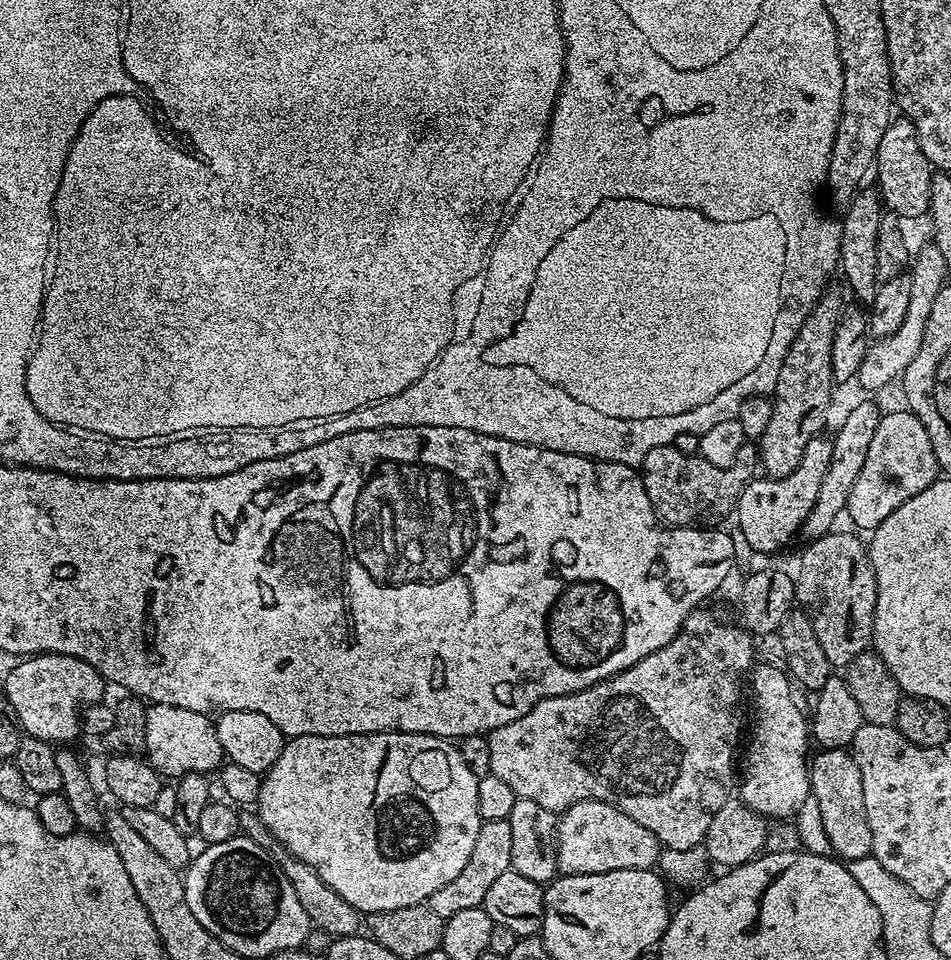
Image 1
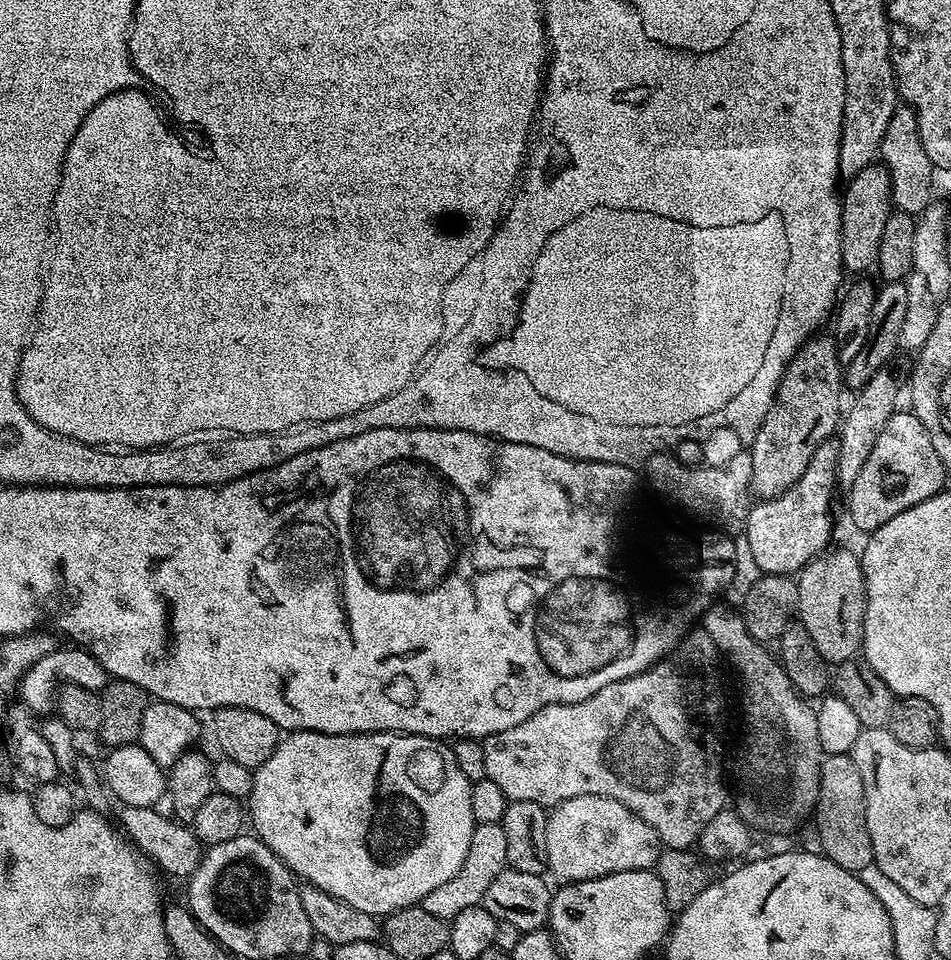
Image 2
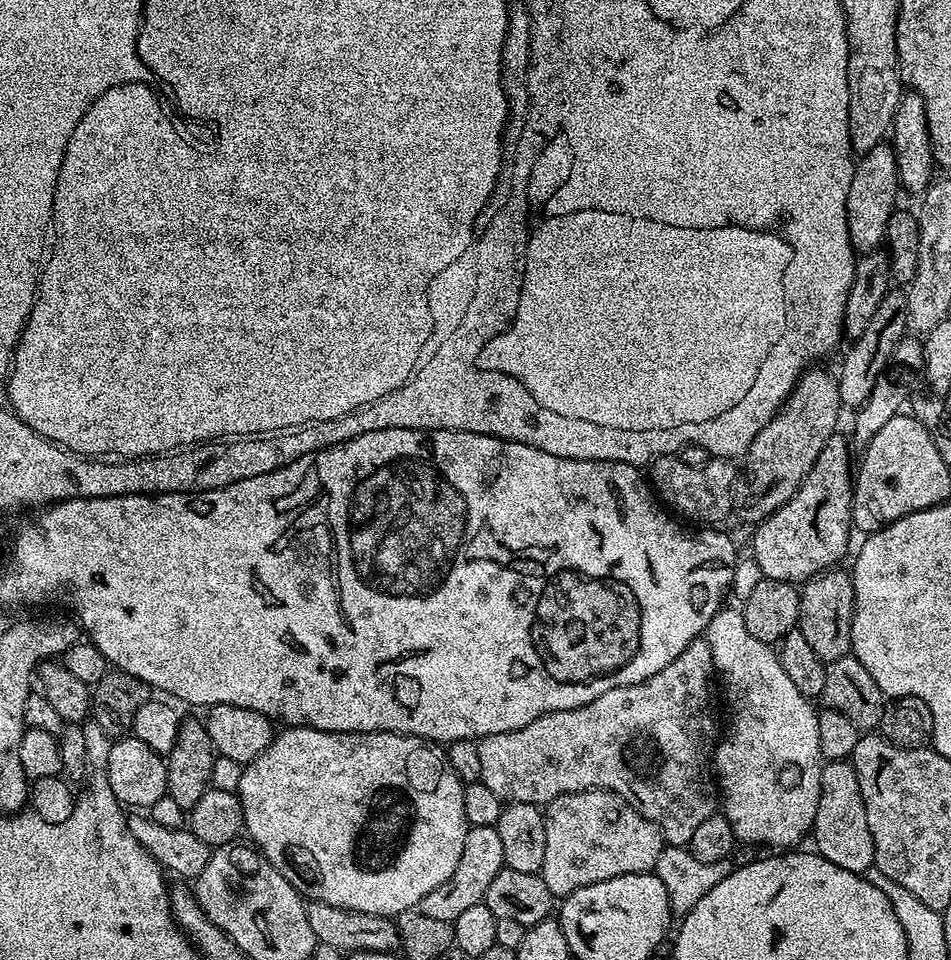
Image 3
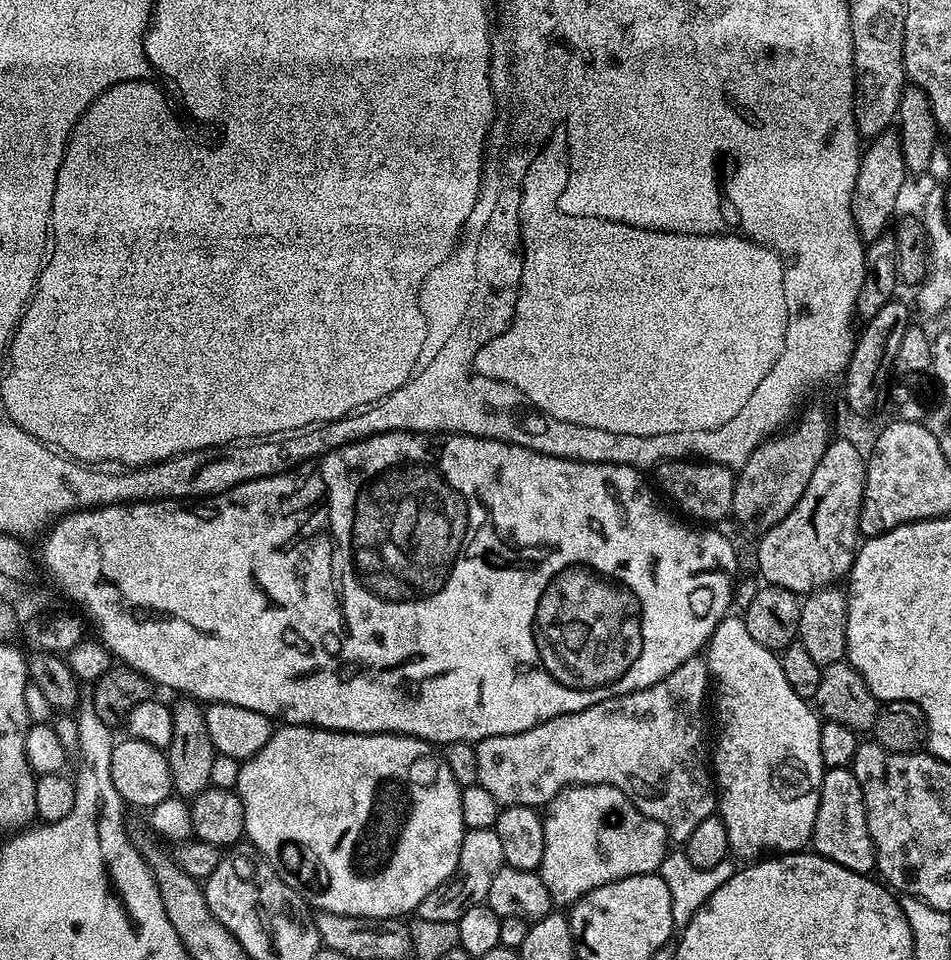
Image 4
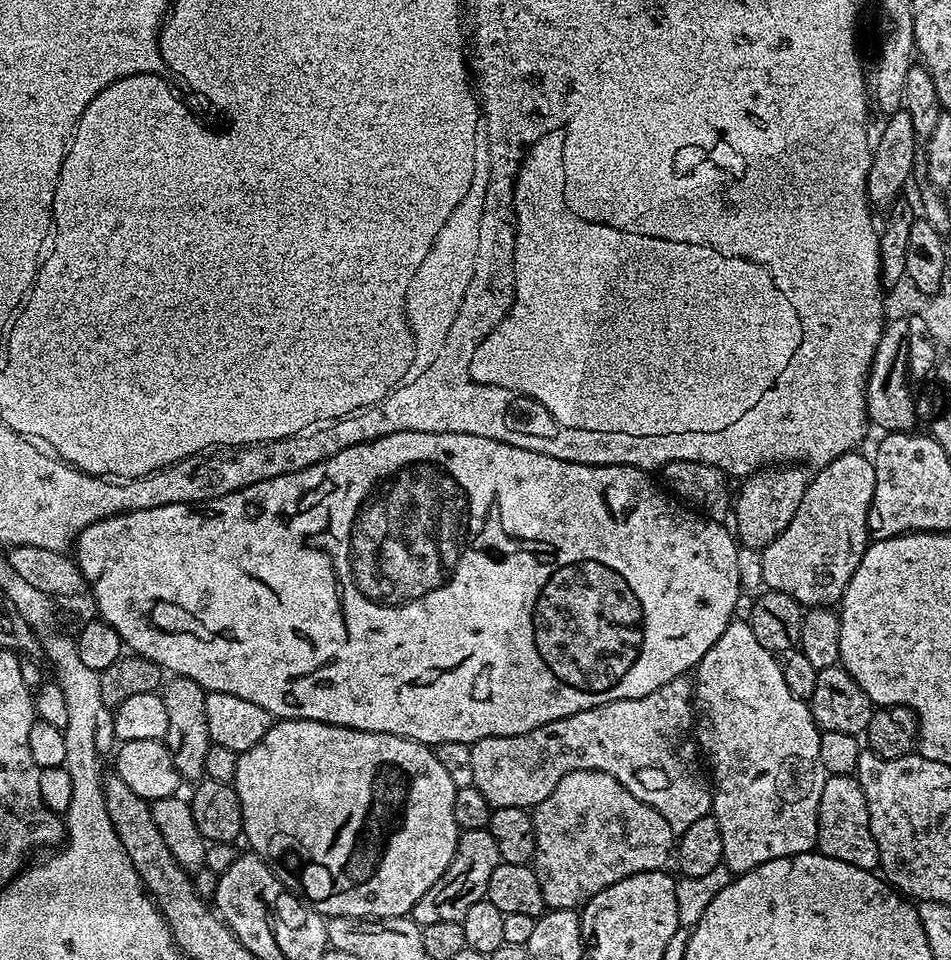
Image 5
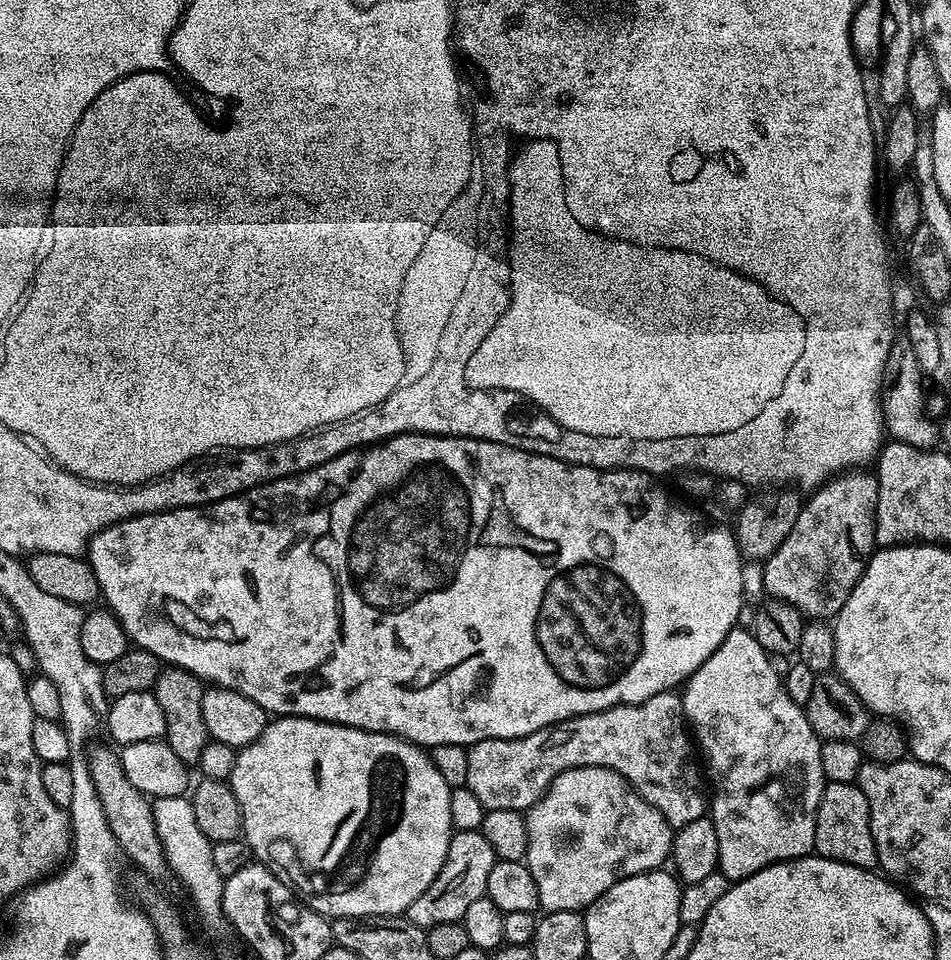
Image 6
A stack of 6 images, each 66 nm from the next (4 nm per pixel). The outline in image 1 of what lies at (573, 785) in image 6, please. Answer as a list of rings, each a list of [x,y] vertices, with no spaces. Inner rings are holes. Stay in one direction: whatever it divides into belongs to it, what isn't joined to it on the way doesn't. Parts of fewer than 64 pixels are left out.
[[[578,802],[559,813],[556,822],[556,867],[566,876],[655,869],[660,863],[661,851],[658,838],[654,838],[646,826],[606,802]]]

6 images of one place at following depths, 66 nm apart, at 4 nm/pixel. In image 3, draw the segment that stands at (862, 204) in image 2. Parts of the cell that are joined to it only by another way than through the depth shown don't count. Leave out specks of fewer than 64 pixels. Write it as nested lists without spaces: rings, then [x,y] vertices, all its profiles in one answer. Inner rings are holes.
[[[878,143],[855,161],[850,194],[846,194],[846,222],[852,247],[857,253],[875,252],[885,243],[888,223],[892,213],[898,208],[896,195],[899,192],[902,192],[902,185],[898,174],[898,158],[894,154],[891,143]]]

